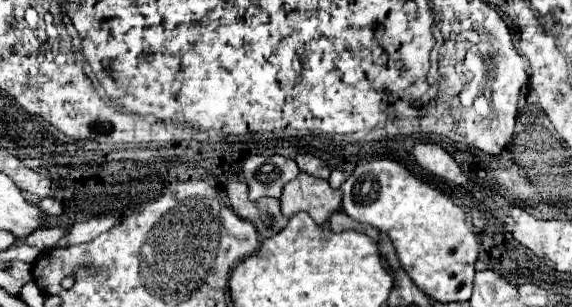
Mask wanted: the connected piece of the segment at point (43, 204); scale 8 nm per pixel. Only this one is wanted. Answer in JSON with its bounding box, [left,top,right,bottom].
[24,193,62,215]

